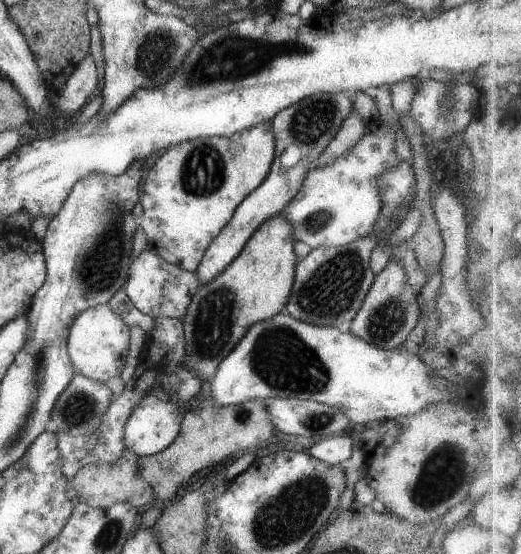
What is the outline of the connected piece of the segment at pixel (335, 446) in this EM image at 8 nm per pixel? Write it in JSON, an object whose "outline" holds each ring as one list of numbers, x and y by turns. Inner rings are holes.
{"outline":[[335,434,316,442,309,449,309,456,327,465,346,464,352,456,353,447,354,442,350,434]]}

